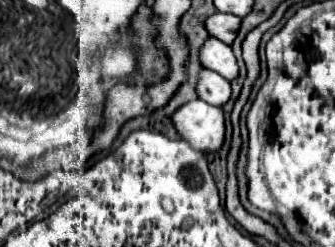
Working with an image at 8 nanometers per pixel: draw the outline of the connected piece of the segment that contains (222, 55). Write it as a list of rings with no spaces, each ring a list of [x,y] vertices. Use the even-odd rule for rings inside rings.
[[[209,37],[201,49],[201,63],[205,69],[211,69],[225,77],[227,81],[233,81],[239,75],[237,59],[229,45],[223,45],[219,39]]]

